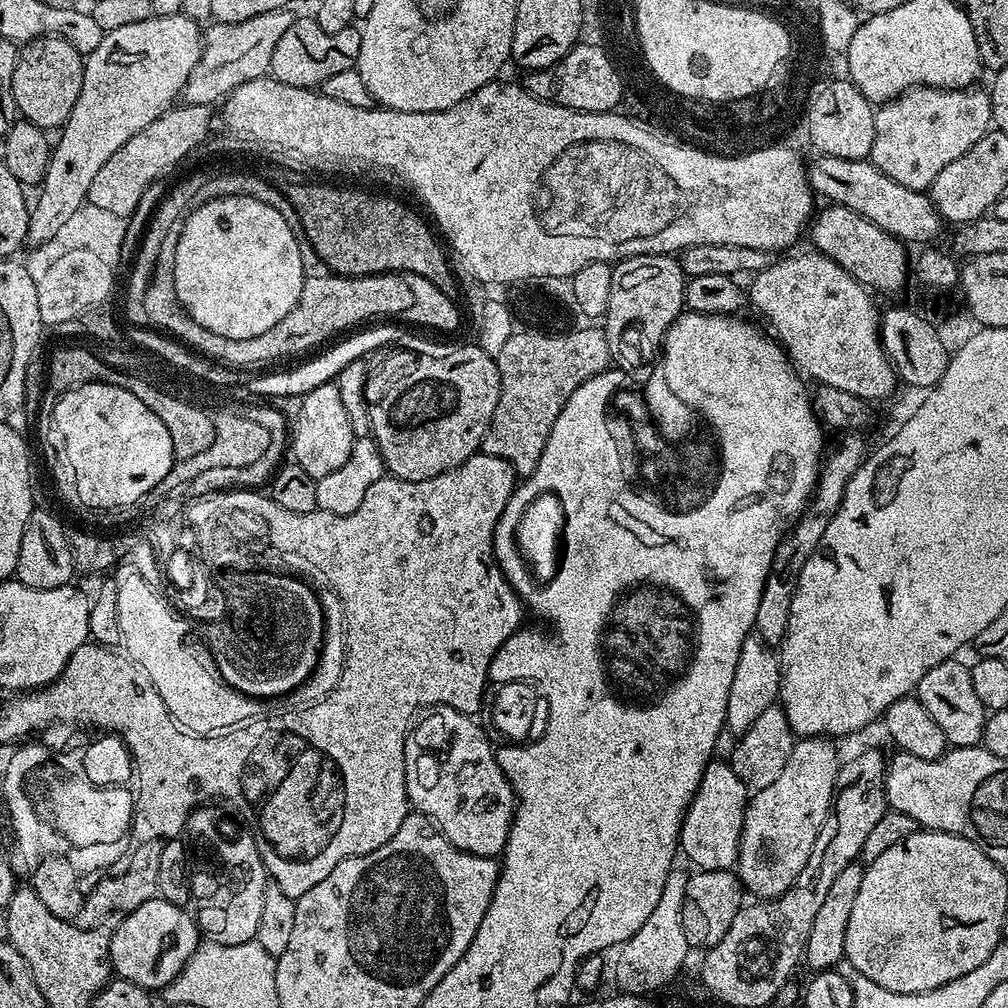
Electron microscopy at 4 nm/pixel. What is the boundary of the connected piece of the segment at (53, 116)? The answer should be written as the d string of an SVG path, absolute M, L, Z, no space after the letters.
M40 36L36 40L29 40L19 49L19 54L18 66L14 70L17 113L45 130L63 128L82 90L85 57L60 36Z

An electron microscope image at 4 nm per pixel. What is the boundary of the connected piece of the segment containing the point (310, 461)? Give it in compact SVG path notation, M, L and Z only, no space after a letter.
M334 382L310 390L302 397L299 404L296 421L293 424L291 421L290 424L291 459L298 466L302 466L302 470L306 470L310 478L318 481L326 478L326 474L338 470L338 466L342 466L342 462L350 458L354 439L350 418L346 418L346 406L342 406L342 394L338 394L338 386Z

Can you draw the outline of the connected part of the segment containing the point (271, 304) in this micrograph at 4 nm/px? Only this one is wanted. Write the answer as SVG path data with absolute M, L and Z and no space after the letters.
M228 196L199 205L182 227L178 250L174 250L174 290L178 290L178 298L190 318L194 318L198 326L214 330L214 334L235 340L254 338L254 334L263 334L270 326L278 326L278 322L301 303L305 279L298 242L290 226L286 226L286 218L282 218L274 206L258 202L258 198Z

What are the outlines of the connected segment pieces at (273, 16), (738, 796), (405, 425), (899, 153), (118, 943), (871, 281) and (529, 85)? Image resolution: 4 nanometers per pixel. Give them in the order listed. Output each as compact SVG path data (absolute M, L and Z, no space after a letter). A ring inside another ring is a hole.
M279 8L246 18L246 22L209 23L202 32L204 45L200 57L182 93L183 103L216 106L238 86L257 80L259 76L269 75L274 46L278 46L282 34L286 34L292 25L294 16L290 13L288 8Z
M711 759L702 774L702 782L688 803L684 825L680 828L682 852L699 871L726 871L735 869L742 822L748 809L750 791L732 769L731 763Z
M410 336L403 337L399 342L398 345L406 350L440 350L440 352L433 353L430 358L422 359L431 360L431 363L425 369L419 370L417 377L410 378L410 382L401 383L399 387L393 388L383 399L371 404L368 410L372 440L382 454L385 469L399 480L434 478L446 470L454 470L462 466L471 456L481 451L484 435L494 418L494 406L498 406L500 375L494 357L486 354L486 350L482 350L479 343L471 343L455 348L428 338L410 338ZM444 356L448 356L446 360L450 360L444 366L450 366L452 370L450 374L458 378L456 396L452 396L454 392L450 392L452 390L450 386L440 388L440 360L444 360Z
M980 86L971 88L908 88L900 96L879 105L875 109L874 140L870 163L886 178L898 182L915 192L931 189L934 178L942 174L945 166L950 166L954 158L962 158L978 138L982 138L993 127L992 97Z
M163 898L142 902L138 910L127 913L120 925L112 928L108 958L119 979L129 980L149 990L163 990L186 966L202 943L202 933L196 927L191 911Z
M840 204L824 206L815 213L810 225L811 247L823 256L830 256L842 270L846 270L856 281L869 290L896 292L910 280L910 256L904 253L905 245L888 232L882 231L865 216L843 208Z
M578 42L554 66L533 68L523 77L524 89L534 98L542 98L551 104L566 106L579 112L610 112L619 109L624 96L624 80L614 61L604 48L596 44Z

